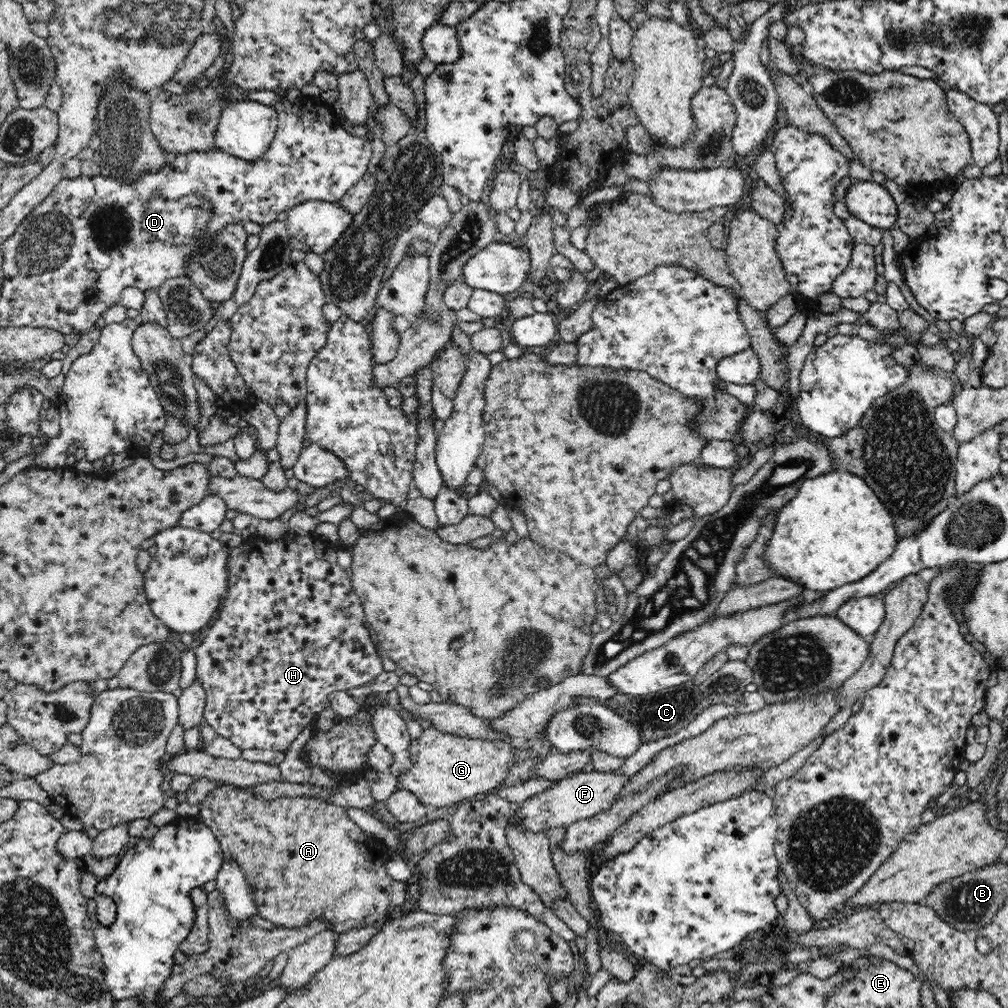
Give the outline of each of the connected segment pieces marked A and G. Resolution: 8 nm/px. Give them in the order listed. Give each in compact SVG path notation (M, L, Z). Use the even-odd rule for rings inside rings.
M219 783L214 790L208 792L208 796L198 806L199 819L211 828L211 831L216 835L223 847L225 858L228 861L236 861L236 865L242 869L242 874L248 883L248 887L255 892L254 905L256 905L256 914L259 914L264 920L276 926L275 928L301 929L310 921L322 918L328 923L326 929L330 929L330 931L334 931L336 935L340 936L349 930L381 925L390 919L389 915L392 910L390 887L392 886L393 878L388 872L388 867L384 865L384 858L380 858L380 850L376 850L376 838L368 836L348 817L346 814L348 808L345 806L338 806L331 801L320 800L318 797L286 796L282 798L262 798L261 796L256 796L248 787L236 787L224 783Z
M436 727L423 730L420 738L412 741L410 751L413 765L410 770L397 776L397 788L405 788L413 792L422 804L432 804L436 808L451 806L456 802L471 800L477 794L485 795L494 789L498 789L506 780L510 768L516 762L515 748L506 740L484 740L480 738L457 737L450 733L440 732Z

